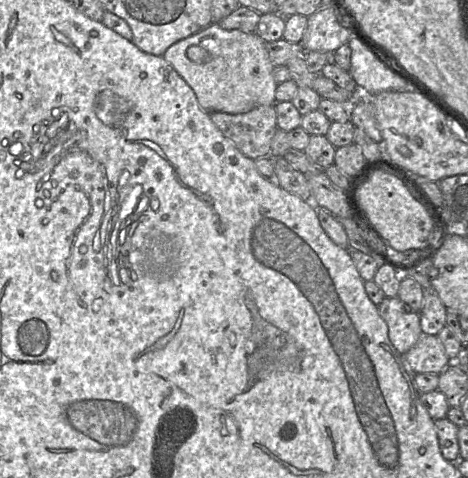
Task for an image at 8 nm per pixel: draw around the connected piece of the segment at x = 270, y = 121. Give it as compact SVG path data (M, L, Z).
M261 105L248 112L239 114L213 112L210 114L210 118L246 157L255 160L270 155L271 142L278 129L275 105Z

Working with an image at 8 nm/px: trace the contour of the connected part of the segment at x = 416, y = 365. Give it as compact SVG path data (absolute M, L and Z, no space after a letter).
M422 333L416 344L403 356L415 374L426 372L440 374L451 363L437 335Z

